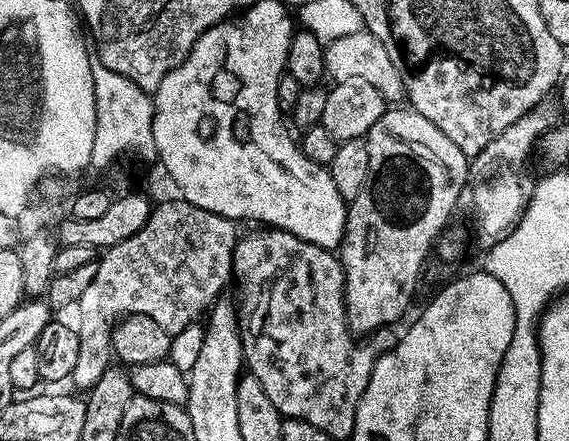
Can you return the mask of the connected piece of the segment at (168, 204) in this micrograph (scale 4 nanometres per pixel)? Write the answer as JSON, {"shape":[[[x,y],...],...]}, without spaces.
{"shape":[[[181,197],[174,198],[156,202],[149,221],[133,237],[102,252],[97,277],[81,293],[77,304],[79,349],[70,378],[72,384],[90,389],[101,381],[101,373],[113,363],[111,332],[120,319],[145,314],[173,337],[192,326],[198,320],[195,318],[224,294],[223,286],[232,282],[236,224],[209,213],[209,209],[197,209],[197,205],[186,203]]]}

